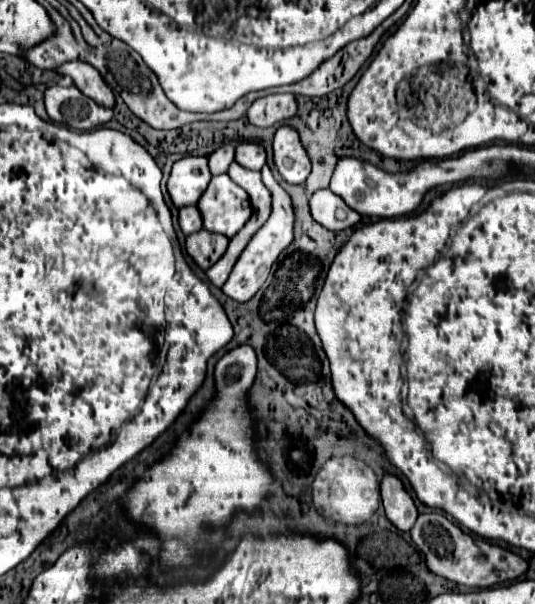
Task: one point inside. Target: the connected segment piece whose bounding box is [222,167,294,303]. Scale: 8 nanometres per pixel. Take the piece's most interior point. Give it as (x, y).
(250, 271)

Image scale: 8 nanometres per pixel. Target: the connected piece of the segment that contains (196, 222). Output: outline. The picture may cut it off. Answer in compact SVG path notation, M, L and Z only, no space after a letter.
M196 205L182 207L180 215L178 215L178 223L180 223L180 229L184 235L192 235L192 233L200 231L202 229L202 217L200 217L198 207Z

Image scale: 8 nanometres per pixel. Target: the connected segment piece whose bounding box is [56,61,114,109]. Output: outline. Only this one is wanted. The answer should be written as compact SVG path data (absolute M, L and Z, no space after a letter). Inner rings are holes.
M70 61L64 63L62 67L56 69L60 75L68 75L72 77L74 85L90 99L94 99L98 105L114 109L114 93L110 91L110 87L104 83L104 79L100 77L100 73L82 61Z

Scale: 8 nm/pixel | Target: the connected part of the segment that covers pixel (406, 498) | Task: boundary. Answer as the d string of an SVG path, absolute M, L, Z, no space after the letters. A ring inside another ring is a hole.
M386 475L382 481L382 501L388 521L400 531L410 531L416 523L418 511L412 497L406 493L402 481L394 475Z

